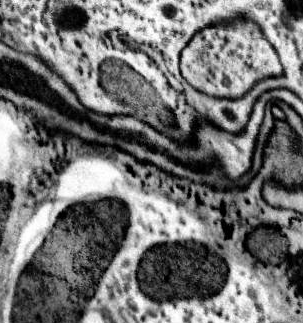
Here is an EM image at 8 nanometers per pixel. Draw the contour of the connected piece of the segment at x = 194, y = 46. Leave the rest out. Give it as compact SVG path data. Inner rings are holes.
M235 21L231 25L213 25L199 31L181 51L183 79L205 95L217 99L241 99L257 81L279 77L283 67L271 43L251 21Z

